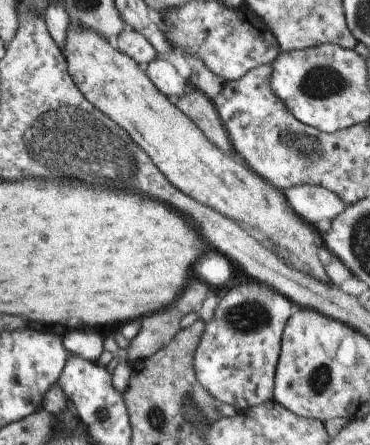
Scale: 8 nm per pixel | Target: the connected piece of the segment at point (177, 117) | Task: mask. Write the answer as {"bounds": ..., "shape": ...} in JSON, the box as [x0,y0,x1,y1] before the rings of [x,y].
{"bounds":[62,22,331,285],"shape":[[[69,22],[67,32],[65,32],[62,56],[67,62],[67,73],[71,81],[85,100],[97,108],[101,114],[105,114],[109,120],[115,122],[129,136],[129,139],[145,152],[159,173],[163,174],[163,177],[176,190],[253,233],[258,238],[257,241],[260,245],[269,247],[269,252],[273,252],[289,268],[293,268],[301,274],[307,274],[311,278],[316,278],[323,284],[331,285],[317,257],[317,245],[320,243],[320,236],[315,228],[305,221],[303,222],[293,210],[285,210],[285,207],[291,208],[281,191],[270,186],[235,156],[221,153],[204,136],[202,131],[174,106],[172,101],[165,98],[151,84],[151,80],[145,75],[143,67],[133,62],[129,56],[121,54],[119,50],[111,48],[108,42],[105,42],[97,32],[83,28],[83,26],[77,26],[77,24],[71,24],[71,22]]]}

